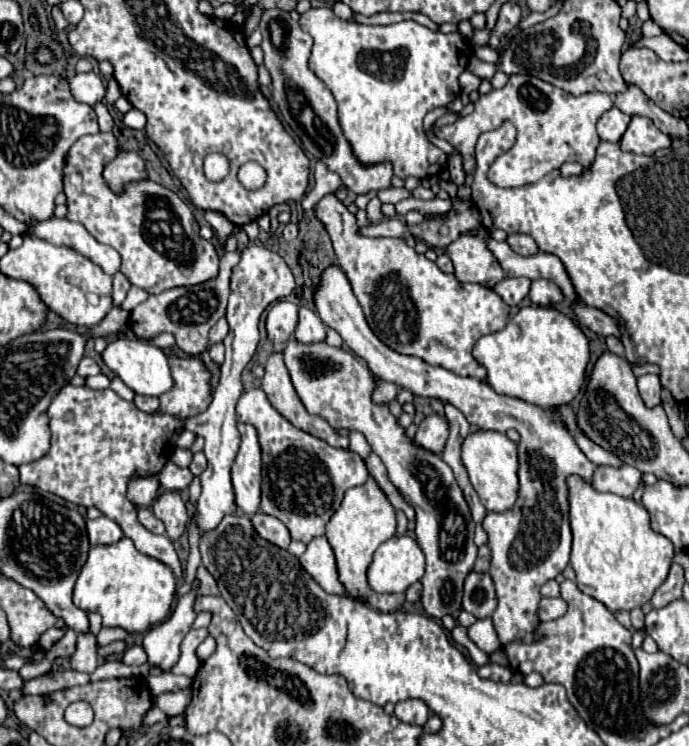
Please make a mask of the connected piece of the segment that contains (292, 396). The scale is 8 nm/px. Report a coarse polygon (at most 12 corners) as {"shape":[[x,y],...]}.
{"shape":[[282,353],[268,357],[262,391],[296,429],[332,447],[348,447],[324,419],[302,405]]}

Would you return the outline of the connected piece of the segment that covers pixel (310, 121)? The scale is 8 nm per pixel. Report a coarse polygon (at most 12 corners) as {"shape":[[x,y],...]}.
{"shape":[[264,9],[272,99],[302,147],[356,195],[388,189],[342,135],[330,89],[308,69],[310,35]]}

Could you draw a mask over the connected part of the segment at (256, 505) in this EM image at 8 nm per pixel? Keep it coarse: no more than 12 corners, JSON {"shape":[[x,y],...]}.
{"shape":[[240,423],[242,443],[232,465],[238,509],[260,509],[260,443]]}

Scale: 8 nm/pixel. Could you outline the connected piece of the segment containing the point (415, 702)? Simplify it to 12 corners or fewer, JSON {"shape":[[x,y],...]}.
{"shape":[[420,699],[396,703],[394,715],[404,723],[424,725],[428,705]]}

